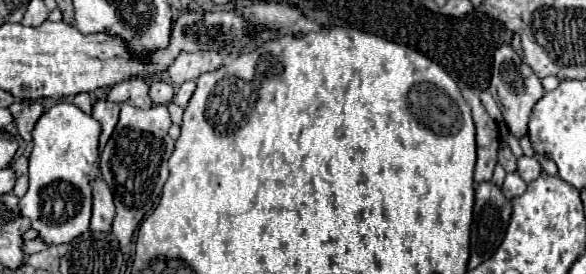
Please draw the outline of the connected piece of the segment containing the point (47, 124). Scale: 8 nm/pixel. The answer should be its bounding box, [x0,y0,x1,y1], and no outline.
[19,101,99,245]

